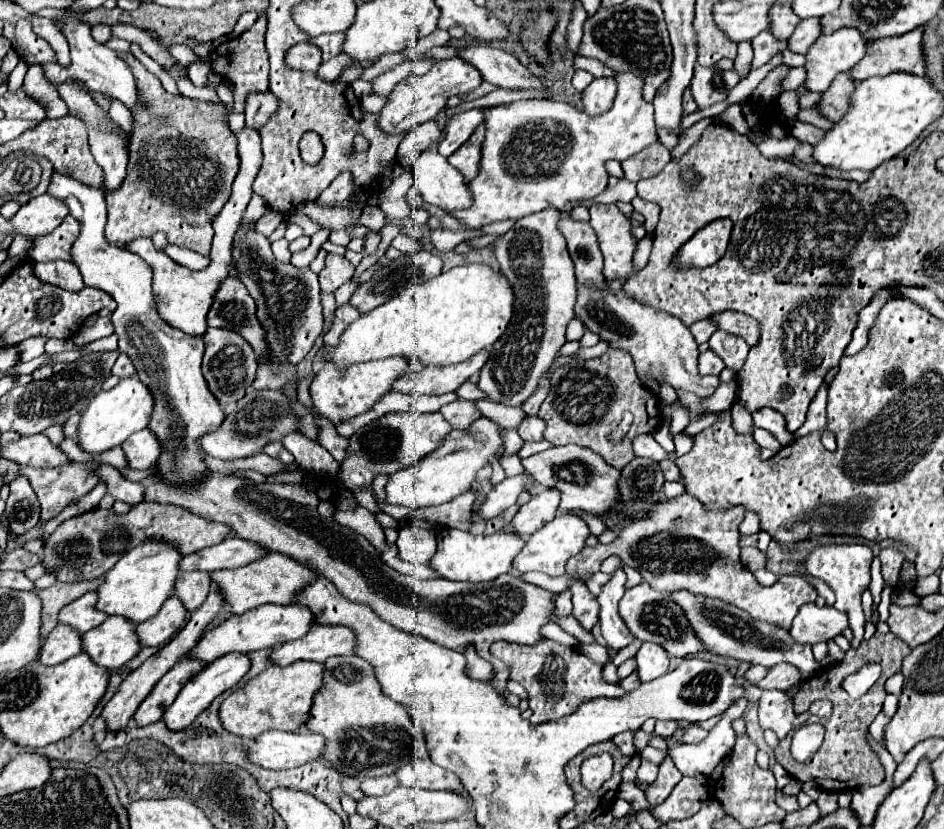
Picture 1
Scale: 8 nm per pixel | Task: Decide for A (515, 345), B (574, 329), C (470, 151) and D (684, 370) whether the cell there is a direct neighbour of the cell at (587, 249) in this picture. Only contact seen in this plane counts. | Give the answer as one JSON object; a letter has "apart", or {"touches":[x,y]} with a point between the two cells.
{"A":{"touches":[567,248]},"B":"apart","C":"apart","D":{"touches":[591,285]}}

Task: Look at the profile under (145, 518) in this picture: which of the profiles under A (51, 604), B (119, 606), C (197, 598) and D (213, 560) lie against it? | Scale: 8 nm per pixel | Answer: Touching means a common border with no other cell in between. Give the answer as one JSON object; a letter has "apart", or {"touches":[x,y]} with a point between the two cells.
{"A":{"touches":[80,580]},"B":{"touches":[139,544]},"C":"apart","D":{"touches":[206,547]}}

